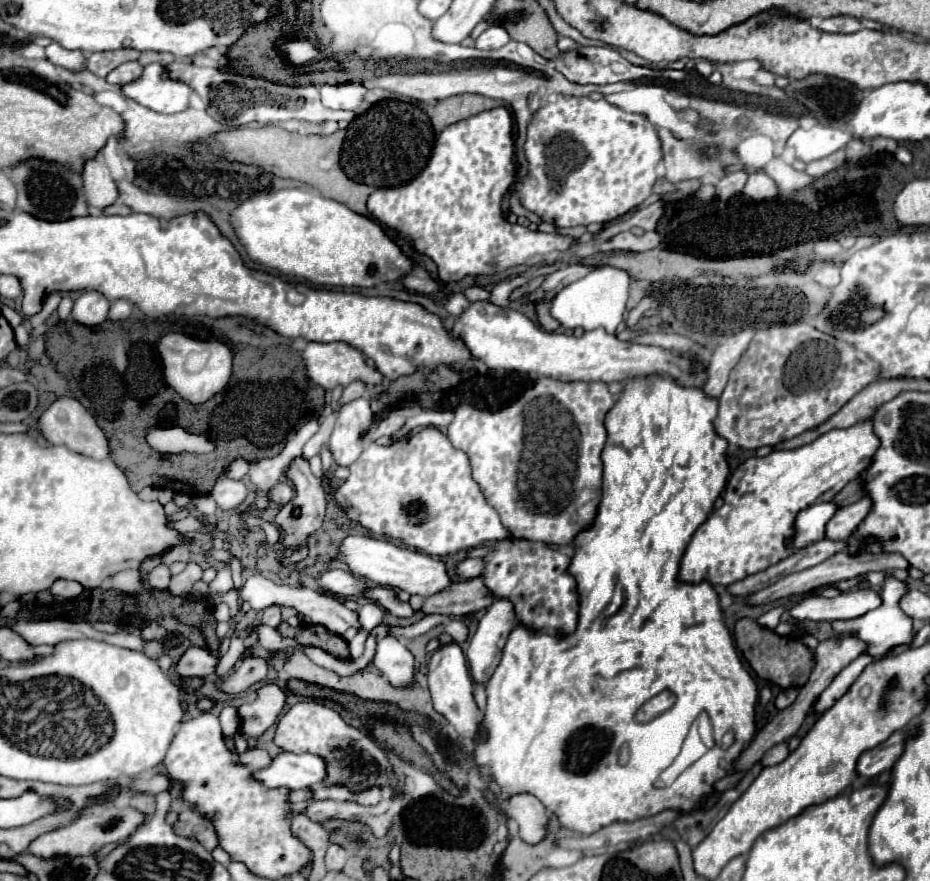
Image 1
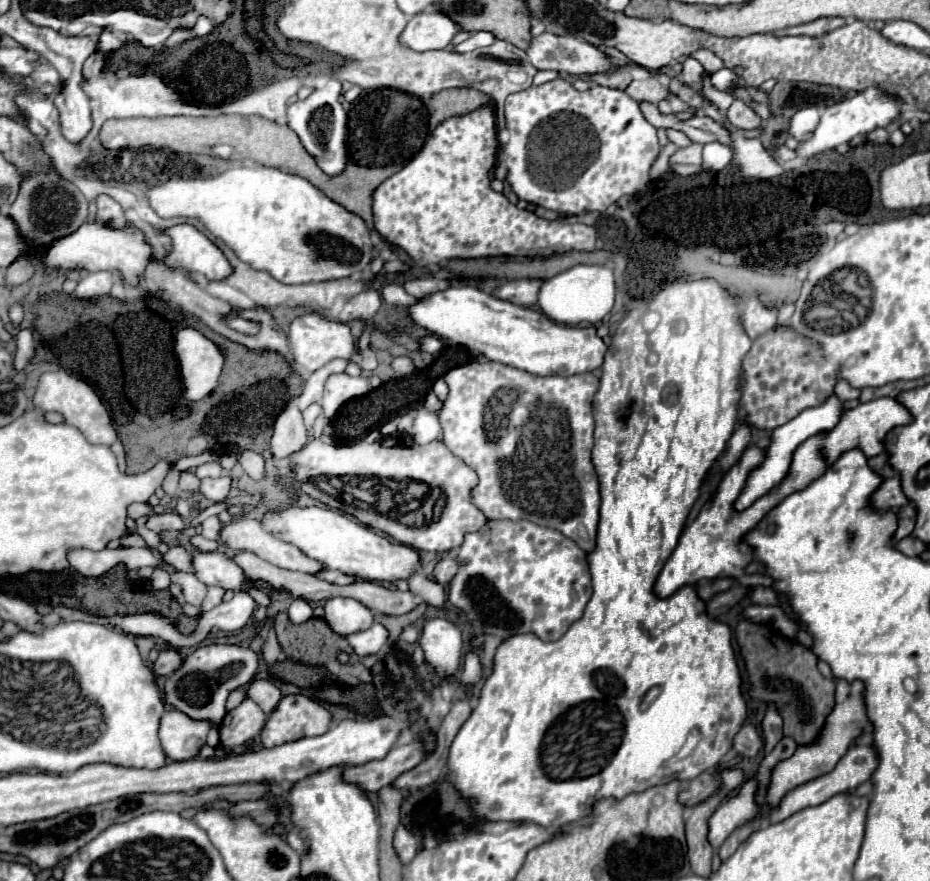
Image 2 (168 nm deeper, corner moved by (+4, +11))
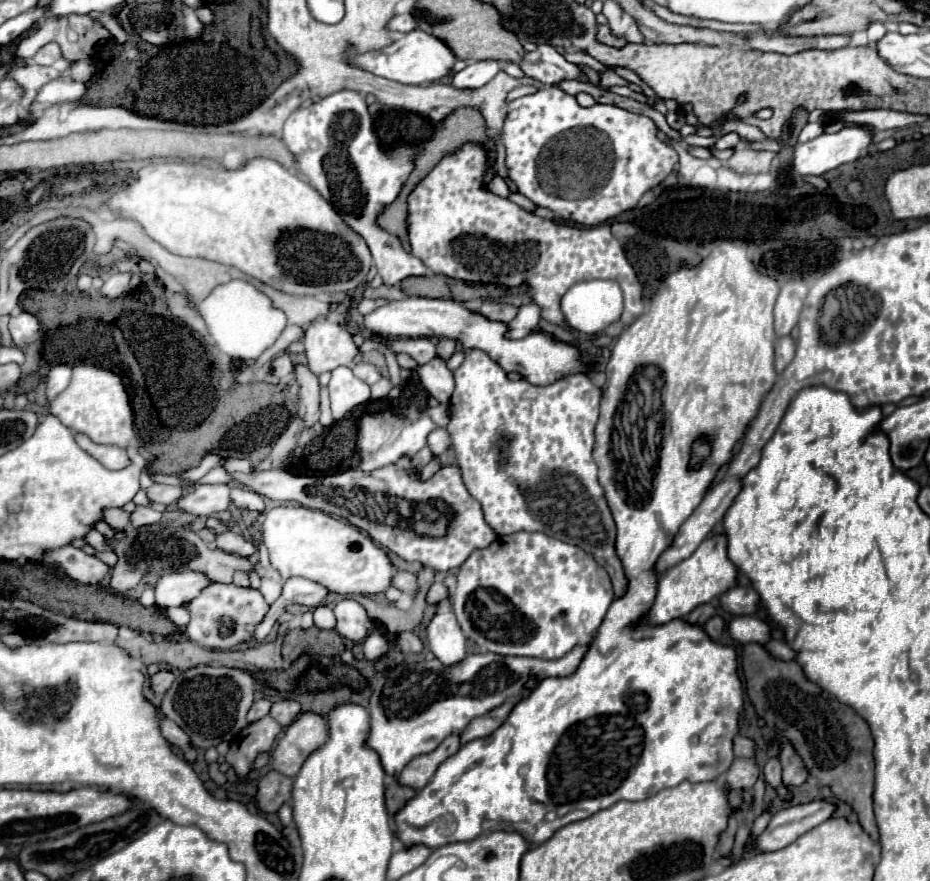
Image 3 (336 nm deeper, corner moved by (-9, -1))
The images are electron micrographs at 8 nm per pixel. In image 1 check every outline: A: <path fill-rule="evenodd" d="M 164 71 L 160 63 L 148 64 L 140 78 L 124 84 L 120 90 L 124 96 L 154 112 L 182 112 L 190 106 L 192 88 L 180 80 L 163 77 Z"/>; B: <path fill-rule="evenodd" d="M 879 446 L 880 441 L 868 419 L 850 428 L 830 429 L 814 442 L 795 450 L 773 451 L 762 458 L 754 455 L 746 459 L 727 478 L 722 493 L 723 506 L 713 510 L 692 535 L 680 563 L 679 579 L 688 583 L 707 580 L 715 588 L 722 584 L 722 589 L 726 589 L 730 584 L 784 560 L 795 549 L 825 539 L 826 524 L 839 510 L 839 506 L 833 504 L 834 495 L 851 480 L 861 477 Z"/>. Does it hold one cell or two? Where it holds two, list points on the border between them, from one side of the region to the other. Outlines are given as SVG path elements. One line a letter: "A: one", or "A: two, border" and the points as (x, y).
A: one
B: two, border (832, 501), (811, 504), (797, 514), (794, 535), (790, 539), (795, 548)

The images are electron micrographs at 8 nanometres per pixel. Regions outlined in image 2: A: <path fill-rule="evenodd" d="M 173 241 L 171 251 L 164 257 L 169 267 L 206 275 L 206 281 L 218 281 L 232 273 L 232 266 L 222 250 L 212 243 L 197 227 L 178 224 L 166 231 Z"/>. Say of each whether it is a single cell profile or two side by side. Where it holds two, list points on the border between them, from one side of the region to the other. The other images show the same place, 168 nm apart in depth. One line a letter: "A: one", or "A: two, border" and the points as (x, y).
A: one

